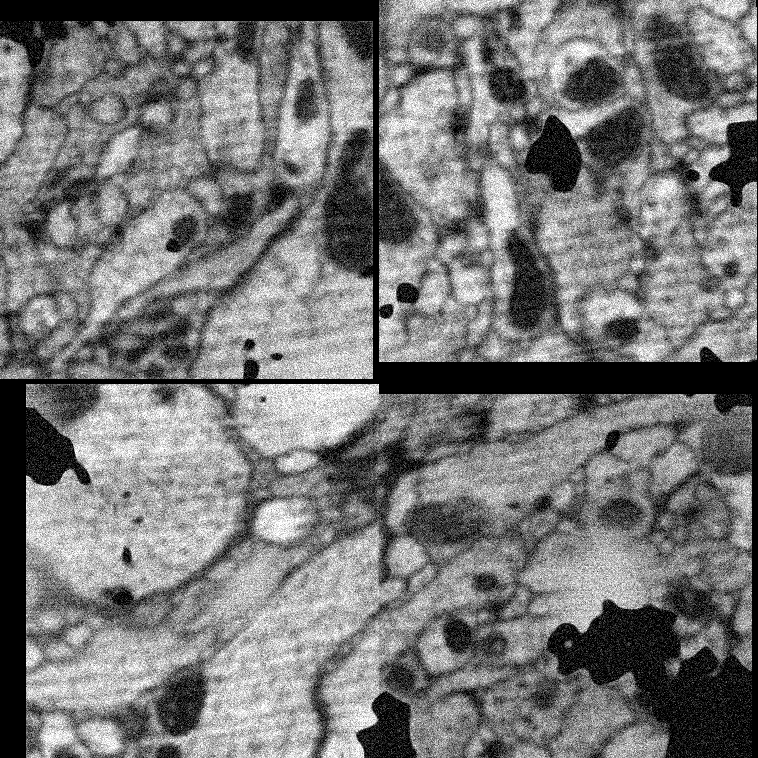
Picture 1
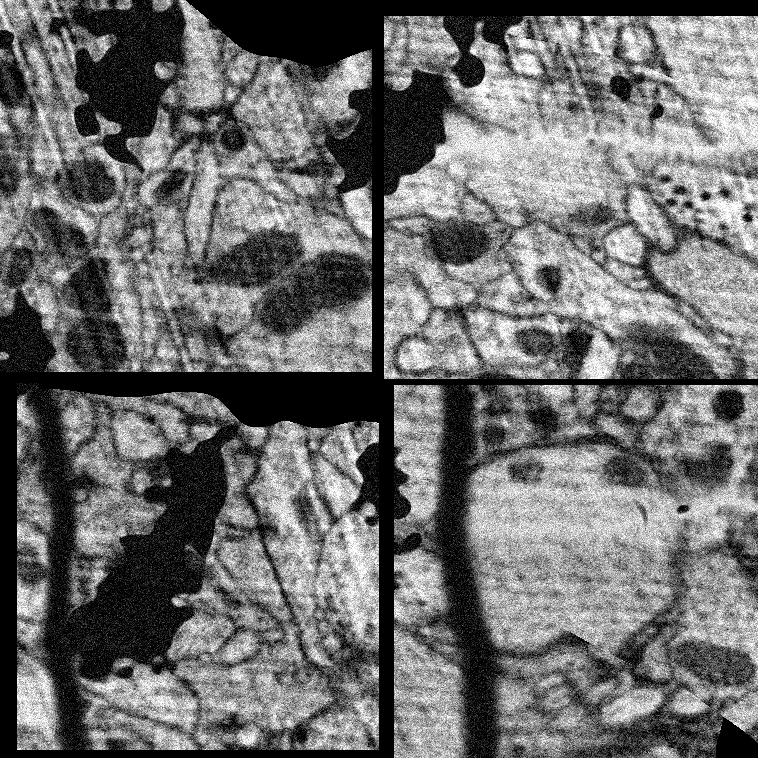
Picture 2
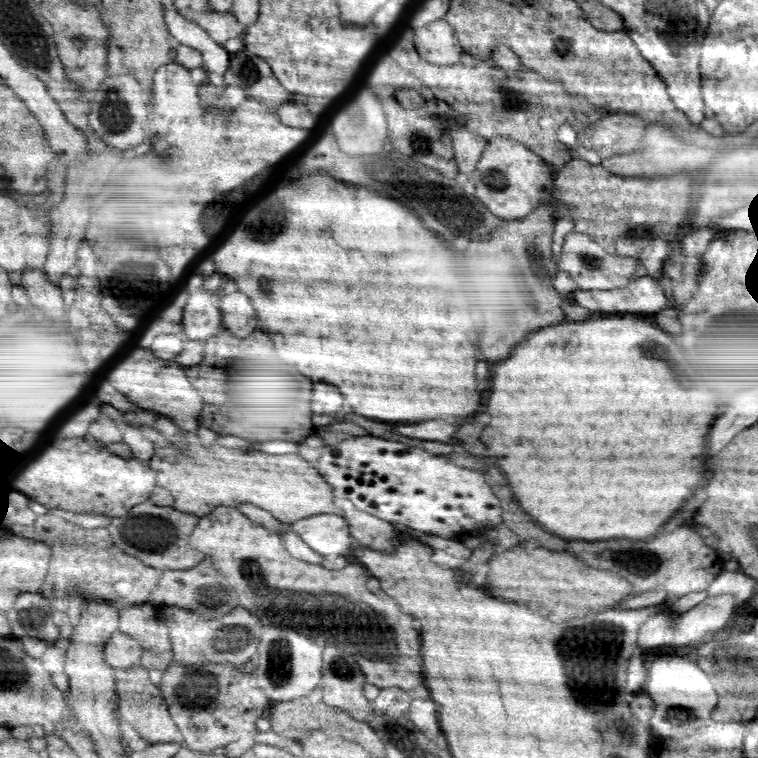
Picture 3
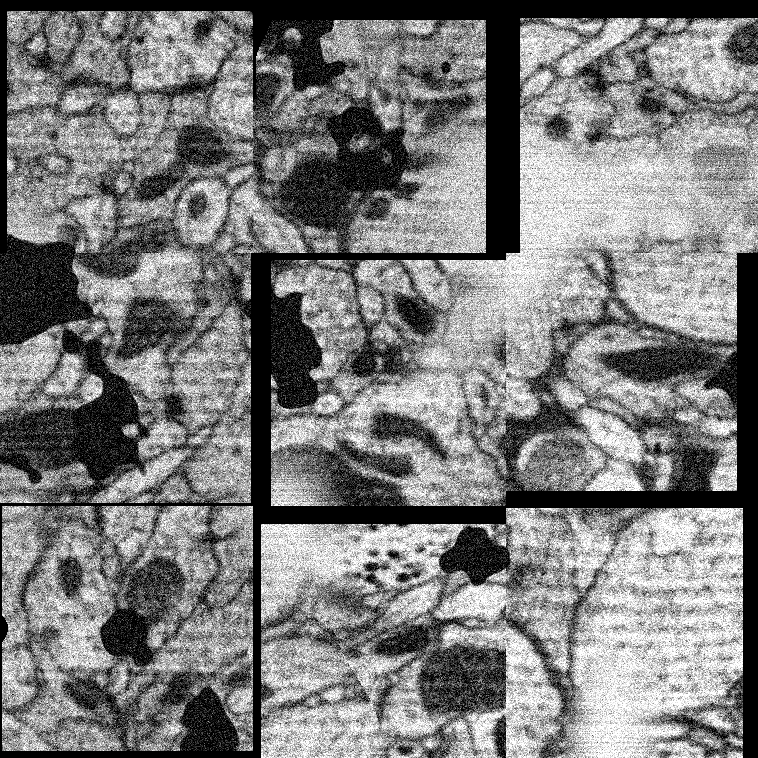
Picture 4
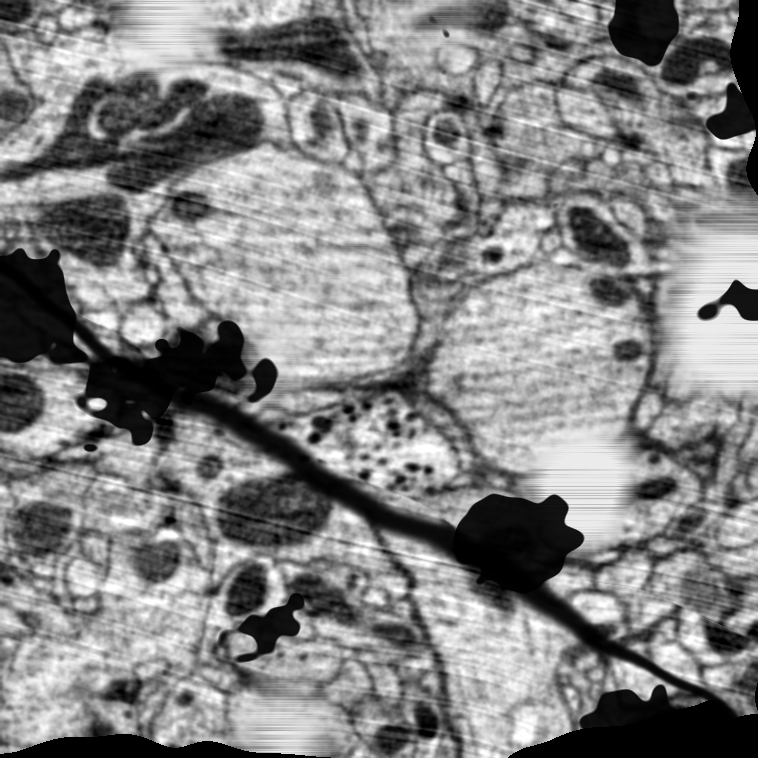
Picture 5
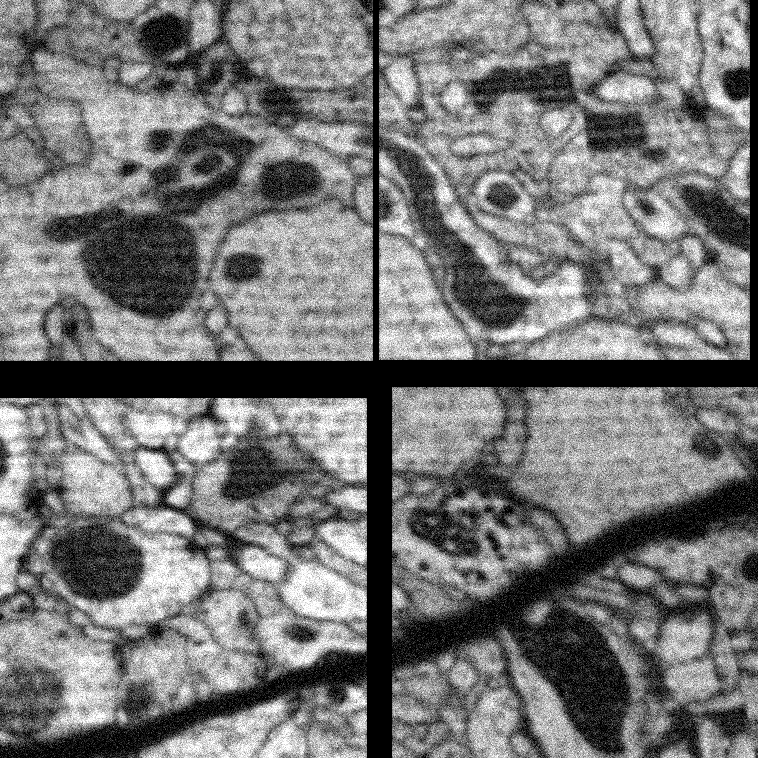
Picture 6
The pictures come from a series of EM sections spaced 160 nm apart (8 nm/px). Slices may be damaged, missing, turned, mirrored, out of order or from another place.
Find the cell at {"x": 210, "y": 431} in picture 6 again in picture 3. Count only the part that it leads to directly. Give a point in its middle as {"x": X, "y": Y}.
{"x": 201, "y": 317}

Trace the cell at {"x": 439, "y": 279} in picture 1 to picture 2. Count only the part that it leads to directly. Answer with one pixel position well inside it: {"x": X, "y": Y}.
{"x": 636, "y": 46}

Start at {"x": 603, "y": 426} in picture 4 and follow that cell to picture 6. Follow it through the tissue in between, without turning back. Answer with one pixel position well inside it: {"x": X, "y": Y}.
{"x": 688, "y": 635}

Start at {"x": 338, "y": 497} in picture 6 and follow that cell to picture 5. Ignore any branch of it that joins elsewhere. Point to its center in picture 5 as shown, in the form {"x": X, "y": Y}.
{"x": 313, "y": 400}

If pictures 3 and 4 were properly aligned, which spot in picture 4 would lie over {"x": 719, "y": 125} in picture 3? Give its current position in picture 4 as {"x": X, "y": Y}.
{"x": 106, "y": 697}

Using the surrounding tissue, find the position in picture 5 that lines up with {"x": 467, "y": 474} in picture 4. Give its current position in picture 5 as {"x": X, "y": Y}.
{"x": 54, "y": 137}

